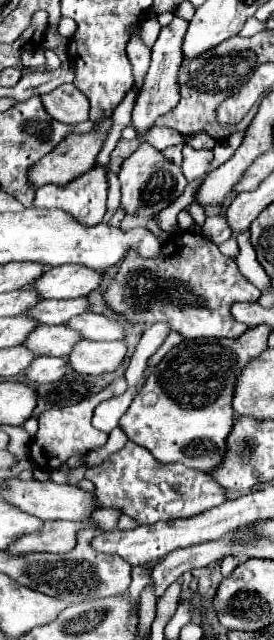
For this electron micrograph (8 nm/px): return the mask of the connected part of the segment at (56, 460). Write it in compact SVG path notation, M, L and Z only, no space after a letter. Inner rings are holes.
M124 375L118 377L116 381L112 381L108 387L104 387L100 393L92 395L92 397L86 397L84 401L76 403L76 405L70 405L70 407L56 407L56 409L48 409L44 411L40 417L38 417L38 433L36 437L32 439L30 443L30 459L34 461L34 465L42 467L42 469L56 469L60 467L64 461L68 461L72 455L76 453L88 453L92 449L98 449L106 443L108 435L94 429L90 419L92 419L92 413L94 413L94 407L104 401L104 399L110 399L110 397L116 397L120 393L126 391L126 379Z

